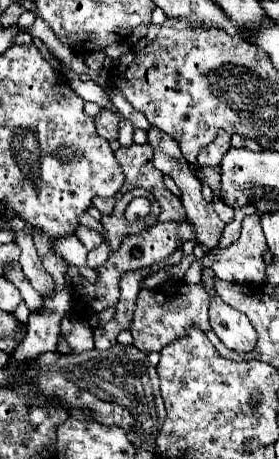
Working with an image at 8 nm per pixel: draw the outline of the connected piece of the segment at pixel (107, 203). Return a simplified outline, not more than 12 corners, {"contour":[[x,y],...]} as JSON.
{"contour":[[117,194],[95,198],[95,206],[103,216],[111,216]]}

